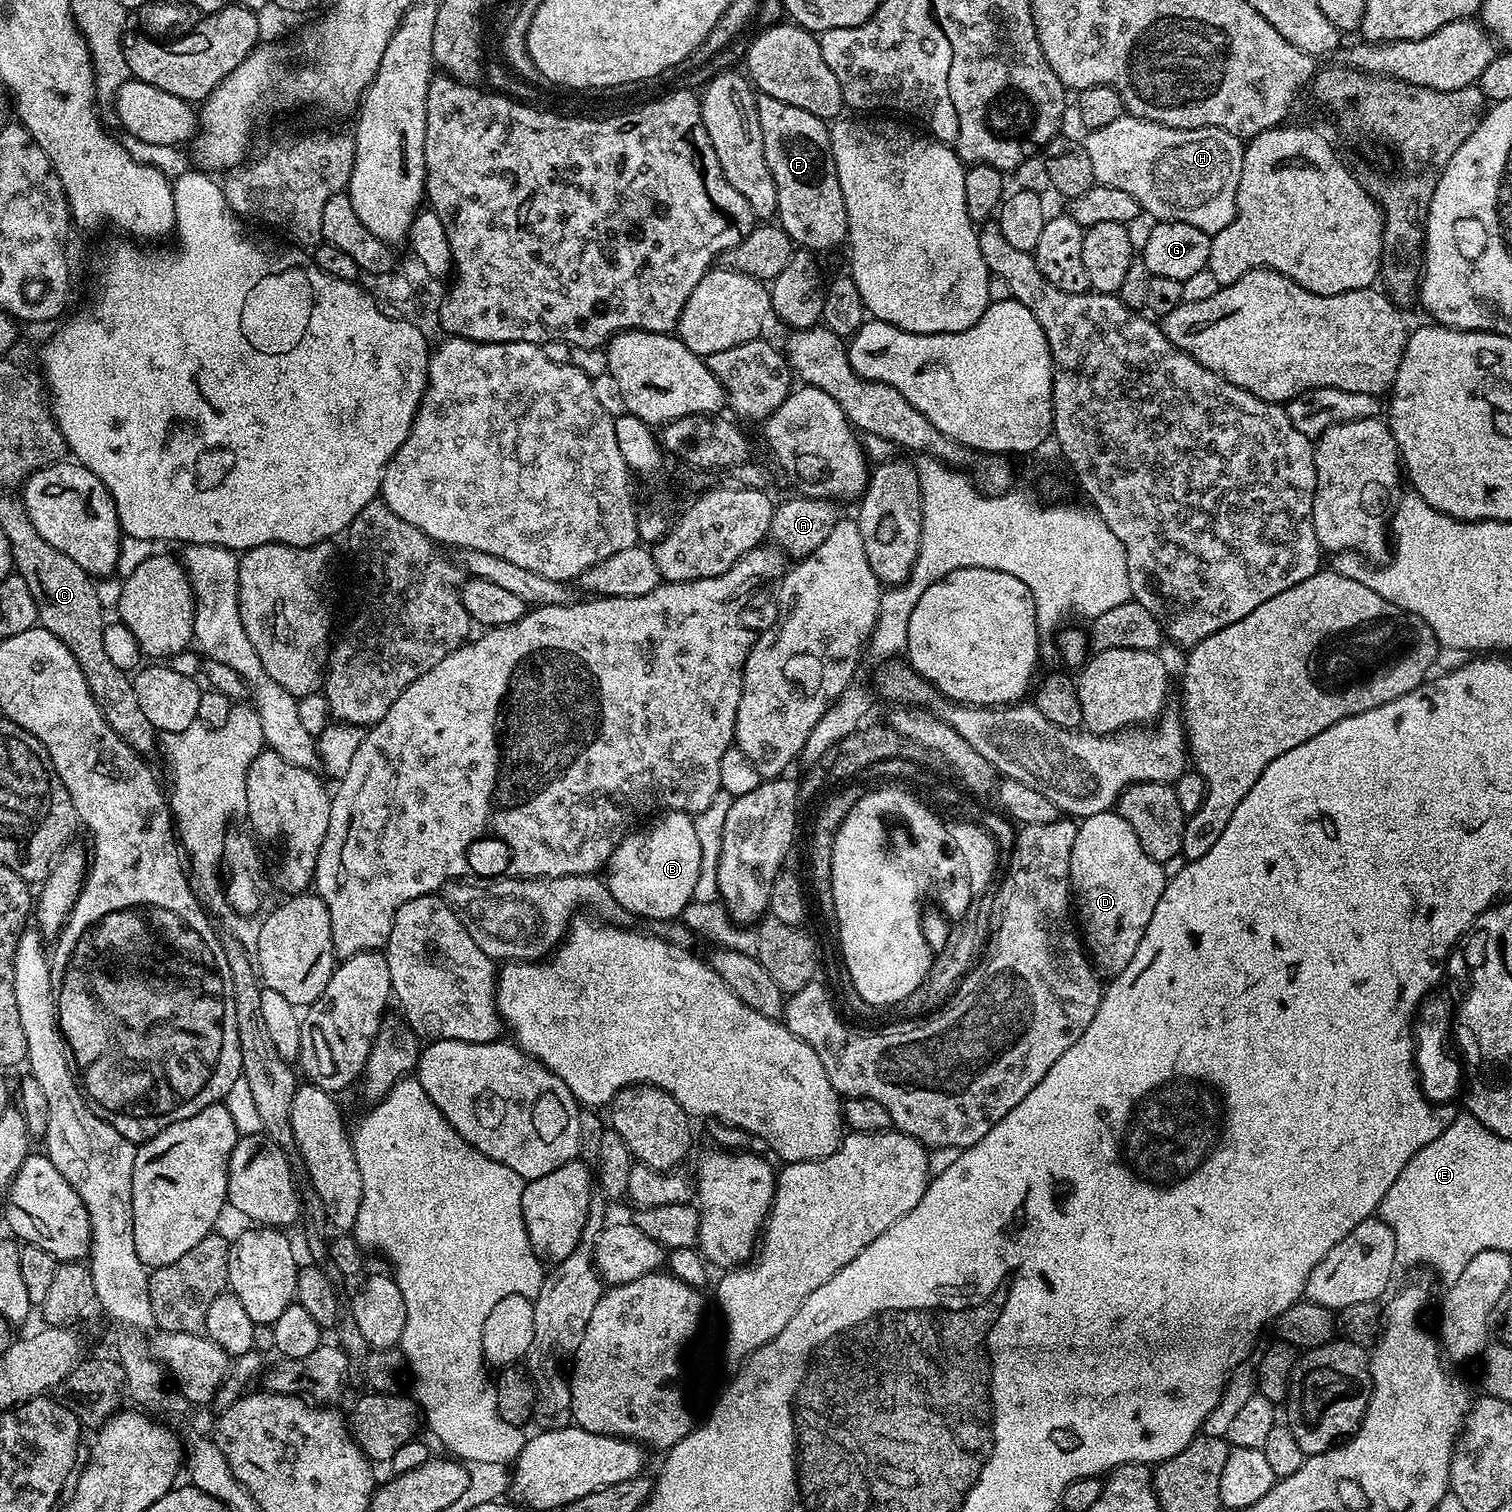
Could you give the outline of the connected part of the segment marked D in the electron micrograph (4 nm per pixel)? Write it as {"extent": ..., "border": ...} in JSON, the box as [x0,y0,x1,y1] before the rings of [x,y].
{"extent":[1068,810,1164,978],"border":[[[1109,810],[1083,817],[1077,823],[1068,882],[1082,943],[1097,973],[1104,978],[1122,974],[1134,958],[1146,926],[1150,926],[1158,898],[1162,898],[1164,866],[1144,853],[1130,822]]]}

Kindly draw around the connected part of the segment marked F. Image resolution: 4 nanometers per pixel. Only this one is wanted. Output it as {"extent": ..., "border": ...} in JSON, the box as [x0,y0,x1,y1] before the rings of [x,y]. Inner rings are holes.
{"extent":[756,94,848,254],"border":[[[763,94],[757,95],[756,113],[758,122],[762,126],[766,166],[770,166],[770,174],[778,190],[776,216],[780,227],[792,239],[793,245],[801,249],[811,249],[816,254],[828,252],[839,244],[841,247],[848,238],[848,219],[846,202],[842,198],[842,186],[838,186],[838,170],[834,170],[829,125],[806,110],[798,110],[798,106],[778,102],[778,98],[770,98]]]}

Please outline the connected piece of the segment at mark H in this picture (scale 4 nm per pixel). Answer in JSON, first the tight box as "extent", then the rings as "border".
{"extent":[1082,114,1244,234],"border":[[[1127,114],[1119,116],[1110,126],[1091,129],[1087,133],[1088,137],[1083,137],[1082,143],[1086,154],[1090,154],[1090,163],[1094,166],[1096,183],[1105,184],[1106,186],[1118,186],[1118,190],[1126,190],[1126,194],[1132,195],[1134,200],[1140,204],[1141,213],[1148,212],[1153,217],[1153,221],[1173,220],[1174,222],[1186,222],[1190,226],[1198,226],[1198,230],[1209,234],[1215,234],[1226,226],[1236,216],[1236,195],[1238,194],[1238,178],[1242,174],[1242,158],[1244,157],[1244,144],[1241,137],[1231,136],[1226,130],[1221,128],[1165,128],[1158,122],[1143,120],[1137,116]]]}

